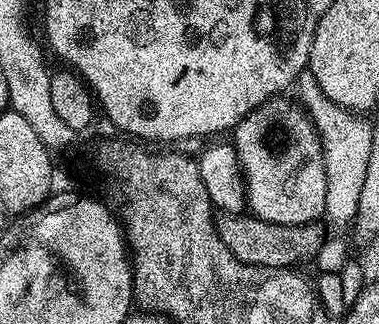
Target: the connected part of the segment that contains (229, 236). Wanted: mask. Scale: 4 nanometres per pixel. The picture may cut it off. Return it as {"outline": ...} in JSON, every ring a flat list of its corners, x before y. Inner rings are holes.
{"outline":[[249,212,219,213,215,217,214,227,220,240,224,240,224,248,228,248,228,252,232,252,236,260,244,264,281,270,297,267,297,262,306,262,309,258,310,261,317,259,320,248,328,241,327,227,318,222,309,222,307,226,285,226,266,222]]}

